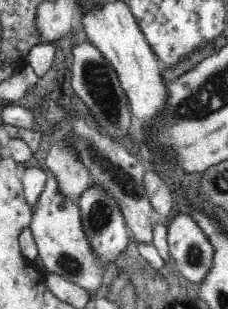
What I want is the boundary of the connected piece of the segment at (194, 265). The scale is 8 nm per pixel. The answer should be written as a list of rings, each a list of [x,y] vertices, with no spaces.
[[[176,214],[167,228],[169,252],[183,277],[199,283],[208,273],[212,247],[187,214]]]

